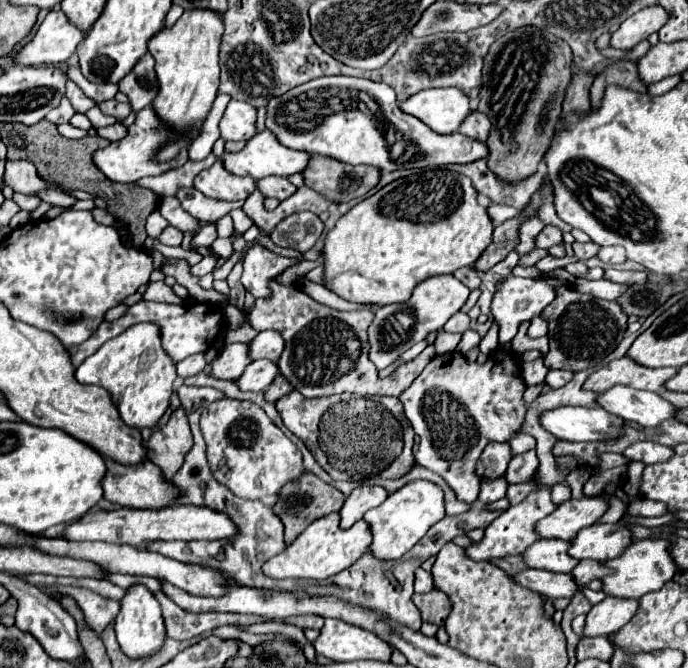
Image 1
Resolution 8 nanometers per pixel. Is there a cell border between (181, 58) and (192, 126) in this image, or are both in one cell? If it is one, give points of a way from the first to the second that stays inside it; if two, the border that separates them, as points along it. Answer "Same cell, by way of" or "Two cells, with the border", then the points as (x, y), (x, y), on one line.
Same cell, by way of (189, 90), (180, 117)

